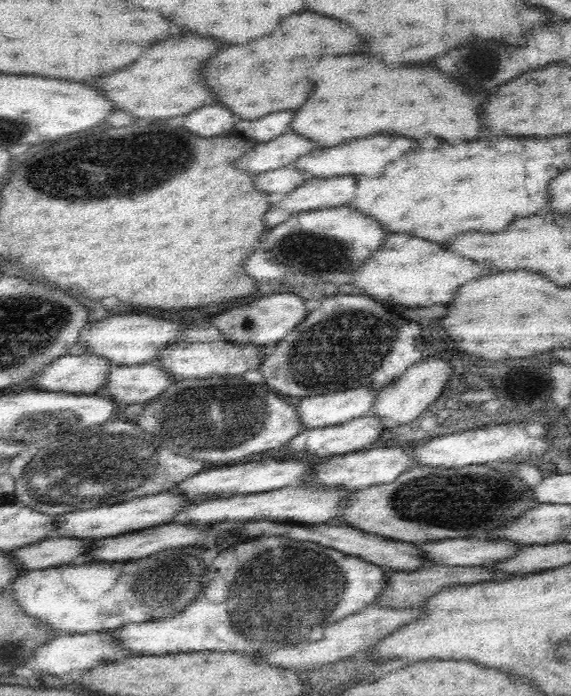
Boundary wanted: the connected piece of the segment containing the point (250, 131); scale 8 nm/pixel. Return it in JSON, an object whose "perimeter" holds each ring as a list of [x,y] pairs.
{"perimeter":[[[284,110],[284,112],[274,112],[264,118],[254,120],[239,119],[234,126],[233,134],[238,134],[256,143],[268,142],[272,138],[292,131],[292,120],[294,112]]]}

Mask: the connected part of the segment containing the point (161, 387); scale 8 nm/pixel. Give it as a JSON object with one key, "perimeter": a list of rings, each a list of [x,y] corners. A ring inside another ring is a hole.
{"perimeter":[[[156,362],[112,366],[108,382],[97,394],[110,397],[116,403],[140,404],[158,398],[178,377],[168,375]]]}

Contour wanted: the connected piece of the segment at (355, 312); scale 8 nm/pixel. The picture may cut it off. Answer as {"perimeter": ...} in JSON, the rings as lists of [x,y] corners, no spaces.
{"perimeter":[[[334,295],[323,298],[319,308],[309,312],[308,316],[306,316],[306,318],[304,318],[304,320],[300,322],[300,324],[296,326],[296,328],[294,328],[294,330],[292,330],[286,338],[284,338],[284,341],[281,341],[270,348],[270,351],[264,356],[264,360],[260,362],[258,371],[260,371],[261,374],[263,374],[263,378],[265,378],[266,384],[264,386],[272,386],[272,388],[274,388],[272,392],[278,392],[282,398],[284,398],[284,396],[288,396],[288,398],[286,398],[288,402],[297,402],[306,397],[313,397],[337,390],[353,389],[362,385],[364,385],[364,387],[376,387],[376,389],[378,387],[386,387],[390,383],[393,383],[401,374],[404,374],[404,371],[410,369],[411,366],[418,364],[418,362],[422,360],[422,352],[424,352],[424,350],[426,350],[426,344],[424,342],[424,336],[422,336],[422,328],[420,328],[420,324],[418,324],[418,322],[410,322],[410,320],[400,318],[400,316],[398,316],[398,314],[394,314],[394,312],[388,312],[388,310],[384,308],[384,304],[382,304],[382,302],[376,301],[376,299],[368,297],[368,295]]]}

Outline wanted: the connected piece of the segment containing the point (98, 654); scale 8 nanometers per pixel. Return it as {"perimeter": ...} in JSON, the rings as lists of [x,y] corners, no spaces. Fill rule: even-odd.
{"perimeter":[[[108,631],[91,632],[88,634],[61,634],[58,638],[52,638],[44,646],[40,646],[34,656],[28,660],[26,668],[30,668],[36,675],[54,674],[54,676],[64,676],[70,672],[82,674],[88,672],[100,664],[110,662],[122,662],[130,657],[128,649],[124,649],[120,643],[114,641],[114,637]]]}

